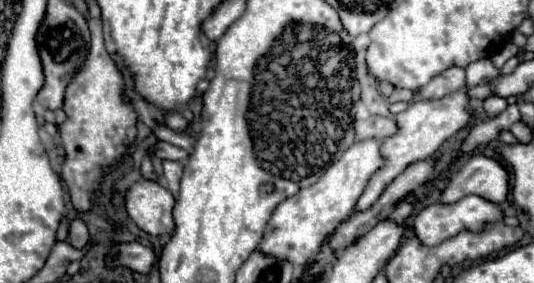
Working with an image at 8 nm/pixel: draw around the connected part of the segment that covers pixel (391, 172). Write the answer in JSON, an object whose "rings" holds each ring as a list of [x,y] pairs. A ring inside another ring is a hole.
{"rings":[[[460,90],[460,92],[444,96],[440,100],[418,100],[418,102],[412,102],[404,112],[396,114],[396,126],[398,126],[396,136],[388,136],[388,140],[380,142],[380,154],[384,158],[384,166],[378,172],[374,172],[374,176],[368,180],[366,190],[362,192],[362,196],[356,202],[354,214],[368,210],[380,198],[384,188],[400,172],[404,172],[414,162],[430,158],[452,134],[456,134],[460,128],[464,128],[472,120],[470,110],[468,110],[468,102],[470,100],[468,100],[466,92]]]}

